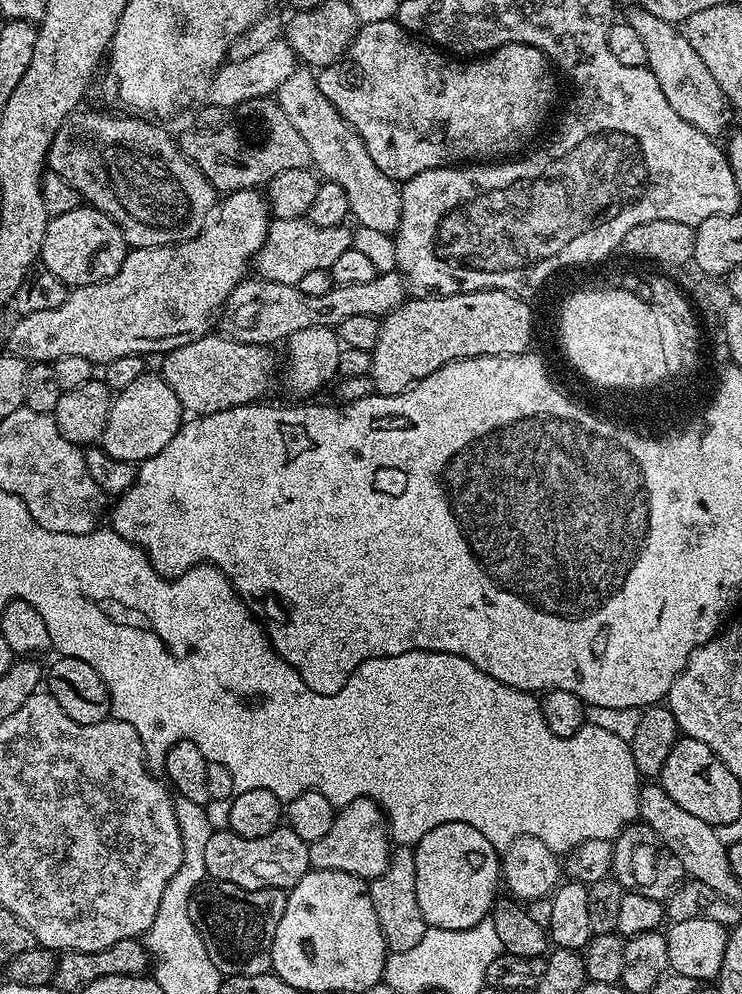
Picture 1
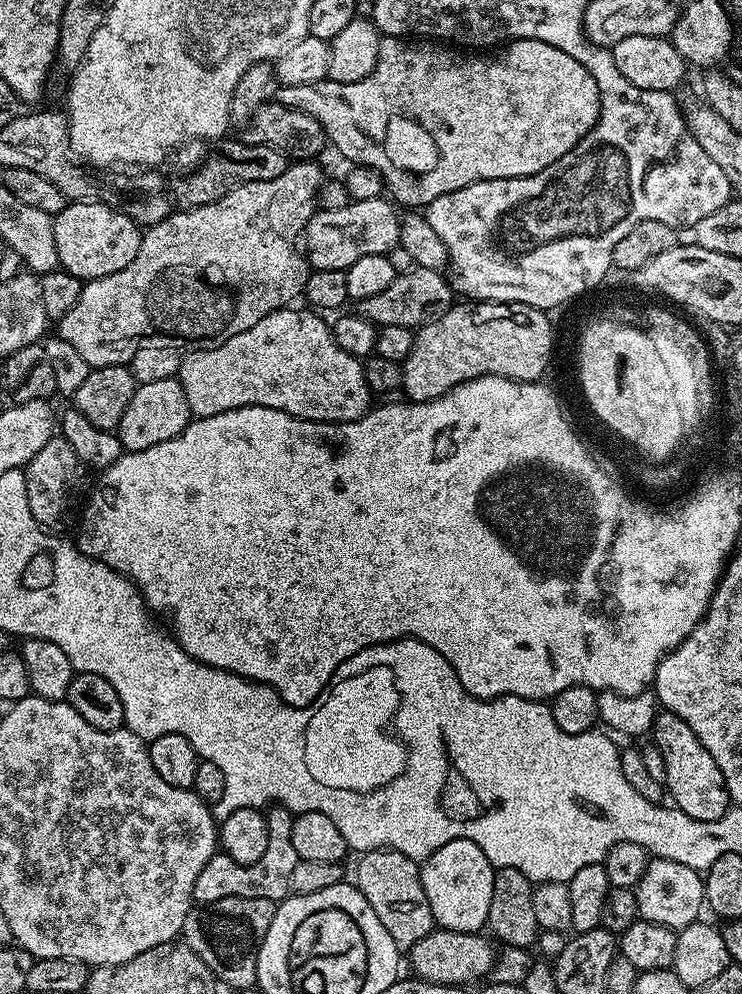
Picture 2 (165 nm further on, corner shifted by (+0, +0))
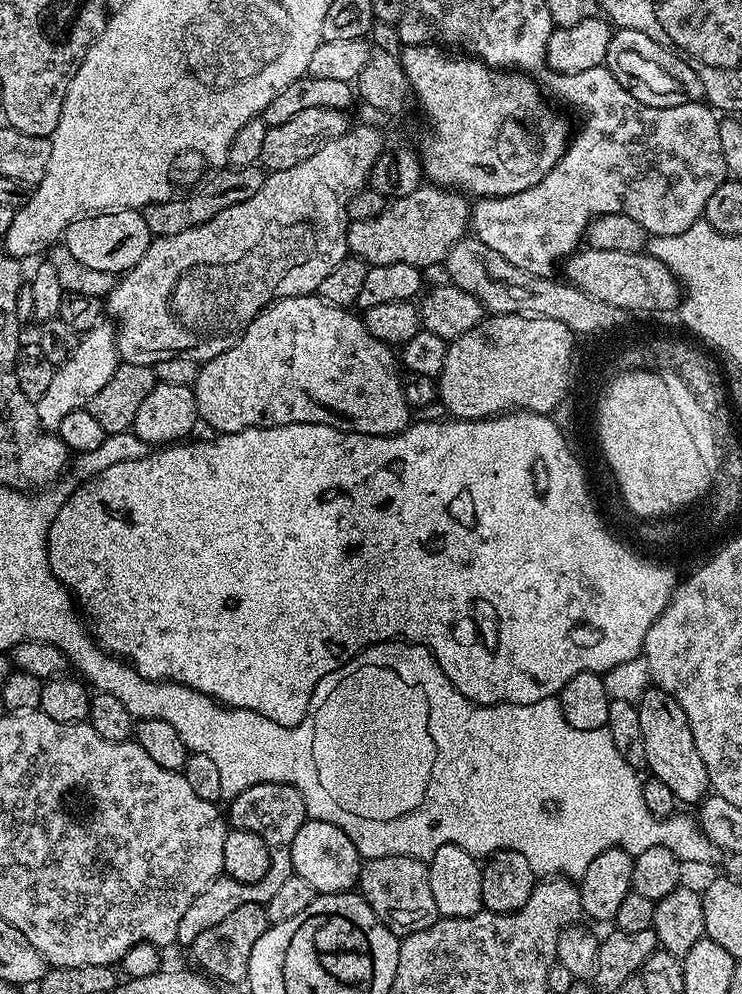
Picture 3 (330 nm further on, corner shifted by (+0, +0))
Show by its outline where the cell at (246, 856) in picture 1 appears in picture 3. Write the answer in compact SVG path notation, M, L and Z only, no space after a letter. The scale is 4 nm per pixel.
M266 782L265 784L250 786L230 800L228 812L226 808L226 820L232 828L250 830L258 834L266 842L270 850L270 870L266 870L266 878L262 882L253 884L243 884L234 882L234 878L221 875L194 902L190 902L186 914L182 914L182 922L178 922L178 934L176 944L190 946L198 934L210 930L210 926L215 926L218 922L223 922L228 915L238 906L247 904L267 905L270 898L274 898L274 893L286 883L286 878L293 876L292 870L292 847L294 846L294 834L304 825L306 819L302 794L292 785L275 784Z

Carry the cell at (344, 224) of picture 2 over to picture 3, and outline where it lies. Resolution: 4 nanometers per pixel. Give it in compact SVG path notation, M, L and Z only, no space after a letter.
M422 186L414 194L397 196L374 218L353 220L348 226L348 250L351 255L361 256L369 266L406 262L424 269L431 264L444 262L450 249L466 236L470 228L470 200L465 193L439 186Z

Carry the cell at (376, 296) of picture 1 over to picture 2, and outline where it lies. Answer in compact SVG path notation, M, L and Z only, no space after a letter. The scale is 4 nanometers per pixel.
M413 266L408 272L398 272L394 282L378 294L370 294L365 300L355 301L355 311L380 328L406 326L413 330L438 319L454 303L454 289L443 271Z

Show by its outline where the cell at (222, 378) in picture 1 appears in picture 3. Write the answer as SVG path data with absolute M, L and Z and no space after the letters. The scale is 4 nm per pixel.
M318 294L311 296L282 296L279 300L268 305L256 315L254 322L246 326L246 330L222 354L203 361L199 365L199 372L194 383L196 394L196 410L201 421L204 420L216 434L225 432L237 432L247 428L273 428L274 426L286 426L287 424L329 424L343 432L357 432L367 436L392 436L403 428L409 427L410 409L404 397L404 385L402 383L402 368L398 363L398 356L389 345L384 344L370 330L366 330L363 319L355 311L339 308L330 302L326 302Z

